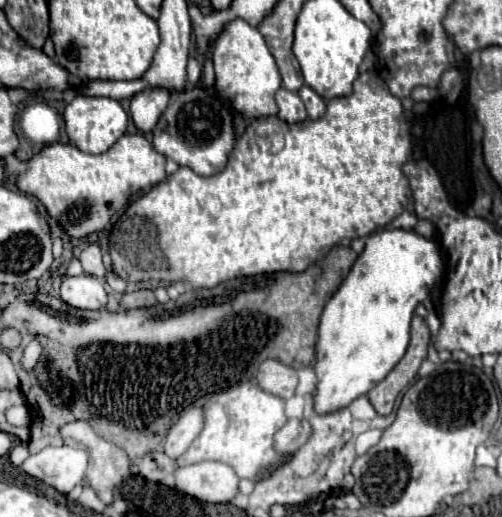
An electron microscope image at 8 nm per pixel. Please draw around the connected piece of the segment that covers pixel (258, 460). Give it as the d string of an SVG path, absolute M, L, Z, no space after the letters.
M244 382L210 396L204 408L204 430L194 440L194 444L178 458L178 466L188 466L204 460L218 460L230 464L240 478L256 480L264 474L270 474L274 468L286 462L286 456L274 448L274 434L288 420L282 398L262 390L254 382Z

